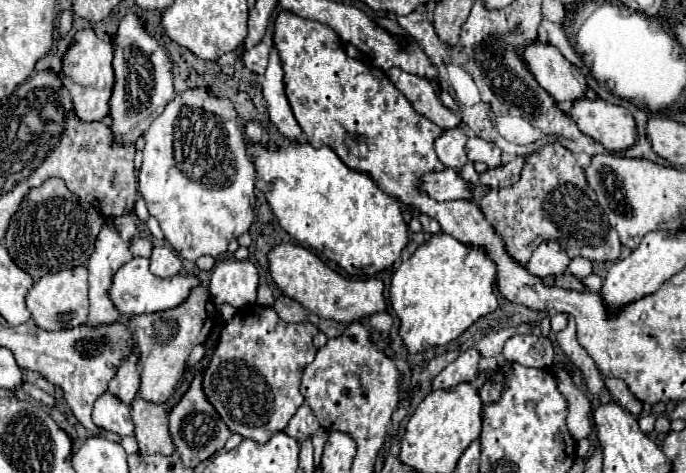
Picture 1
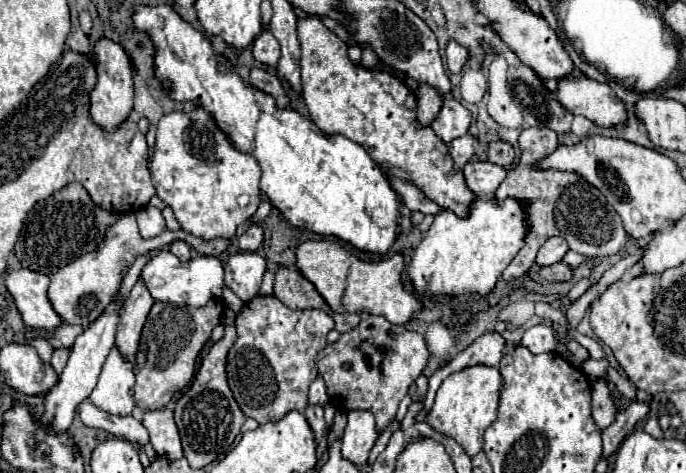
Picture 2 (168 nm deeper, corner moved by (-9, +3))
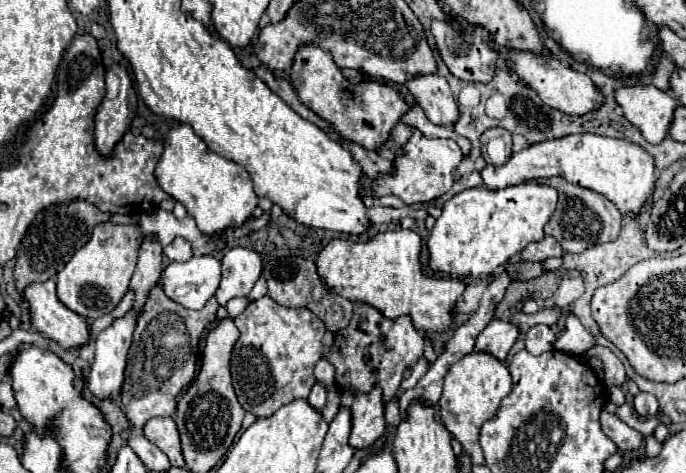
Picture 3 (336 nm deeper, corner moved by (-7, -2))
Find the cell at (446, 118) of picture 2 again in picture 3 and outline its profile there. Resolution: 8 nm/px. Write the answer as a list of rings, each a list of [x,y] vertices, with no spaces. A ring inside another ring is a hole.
[[[418,75],[406,81],[408,91],[416,103],[424,109],[426,117],[436,125],[448,125],[458,121],[458,105],[452,97],[450,85],[440,75]]]

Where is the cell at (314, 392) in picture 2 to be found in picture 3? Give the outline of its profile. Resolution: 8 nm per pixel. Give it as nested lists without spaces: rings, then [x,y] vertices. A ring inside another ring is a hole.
[[[322,357],[318,363],[316,363],[316,369],[314,369],[314,375],[316,375],[316,379],[318,381],[324,381],[324,385],[332,385],[334,383],[334,365],[326,359],[326,357]]]

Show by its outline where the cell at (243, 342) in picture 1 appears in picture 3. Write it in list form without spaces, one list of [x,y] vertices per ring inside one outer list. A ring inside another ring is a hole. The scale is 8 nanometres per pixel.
[[[268,295],[258,301],[252,301],[244,309],[244,313],[234,319],[234,323],[240,329],[240,339],[236,341],[232,351],[232,383],[240,405],[256,417],[268,417],[268,413],[274,413],[276,409],[280,409],[280,405],[286,405],[288,401],[308,399],[308,393],[316,381],[314,365],[324,355],[324,323],[310,309],[282,307]]]

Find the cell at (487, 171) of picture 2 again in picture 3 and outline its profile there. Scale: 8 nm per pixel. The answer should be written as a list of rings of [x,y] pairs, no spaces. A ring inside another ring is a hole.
[[[592,133],[566,135],[562,139],[532,143],[512,153],[512,157],[500,167],[486,165],[480,175],[488,189],[504,189],[508,185],[518,185],[532,179],[548,179],[560,175],[574,185],[602,193],[620,209],[620,213],[638,211],[642,205],[646,205],[656,181],[654,159],[642,147],[626,139],[612,139]]]

